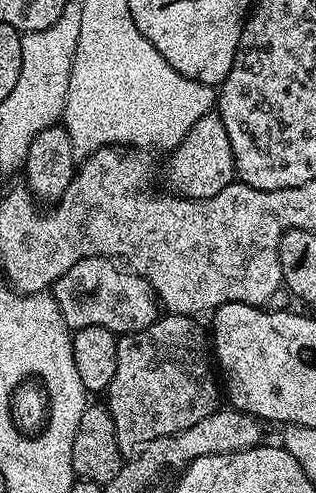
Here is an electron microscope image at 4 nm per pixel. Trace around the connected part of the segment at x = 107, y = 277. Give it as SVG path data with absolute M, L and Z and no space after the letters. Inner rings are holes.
M84 257L52 282L50 292L58 303L58 311L62 311L62 319L66 319L73 331L82 327L106 327L117 335L133 333L153 325L162 313L148 280L111 257Z

